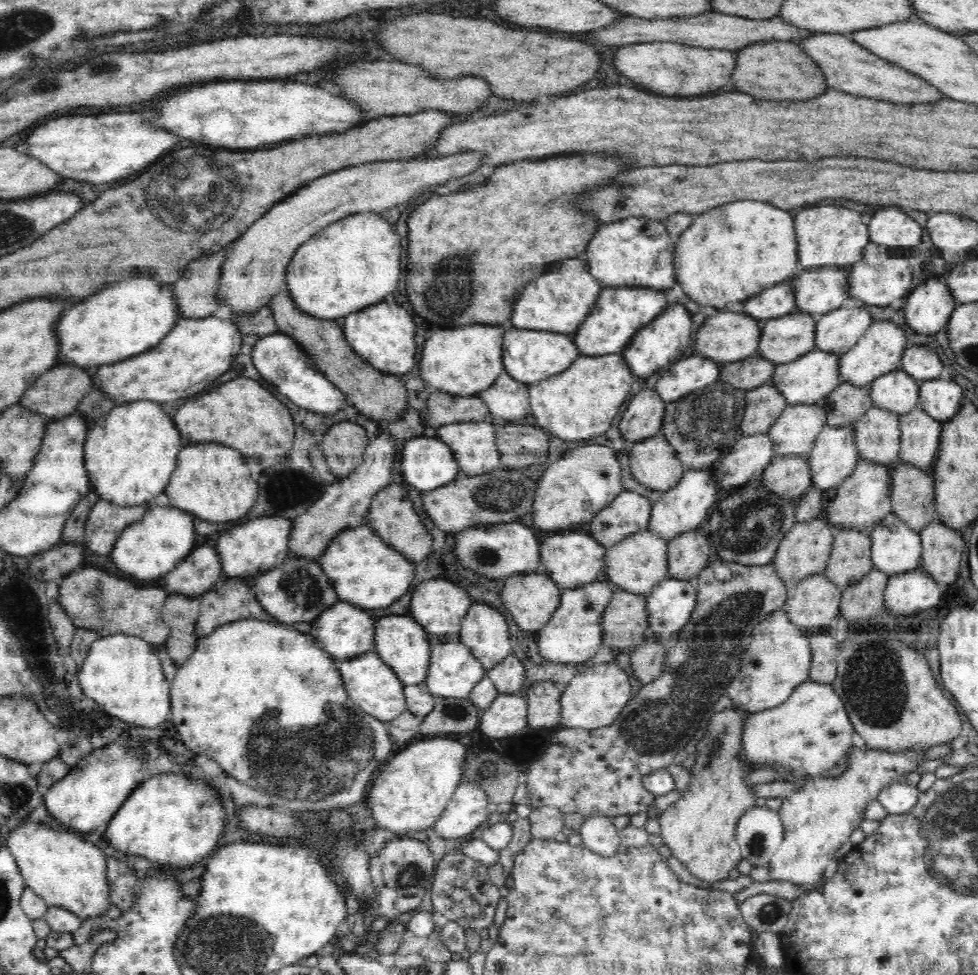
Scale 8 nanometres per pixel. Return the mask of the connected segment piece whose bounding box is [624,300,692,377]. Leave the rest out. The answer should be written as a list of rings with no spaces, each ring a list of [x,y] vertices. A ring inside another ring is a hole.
[[[674,300],[674,302],[670,302],[669,308],[662,312],[662,316],[654,318],[650,322],[650,326],[642,328],[634,336],[630,348],[624,350],[624,360],[637,377],[652,376],[656,370],[659,370],[668,362],[674,364],[684,357],[682,350],[687,348],[690,336],[692,336],[692,316],[684,306],[680,306]]]

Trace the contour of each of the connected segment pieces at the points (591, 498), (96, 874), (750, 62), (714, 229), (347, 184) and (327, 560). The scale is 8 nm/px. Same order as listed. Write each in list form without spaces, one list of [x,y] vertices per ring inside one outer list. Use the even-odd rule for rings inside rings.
[[[598,444],[580,446],[580,448],[564,454],[560,460],[550,462],[539,480],[540,482],[536,482],[534,504],[532,504],[532,512],[528,515],[528,523],[532,528],[544,530],[544,532],[539,532],[542,535],[565,532],[568,531],[568,528],[576,528],[576,526],[592,522],[597,512],[610,504],[614,497],[624,490],[622,487],[622,466],[616,457],[616,452],[612,448],[598,446]]]
[[[28,820],[10,832],[6,847],[15,858],[27,889],[40,896],[49,908],[66,908],[82,920],[109,913],[112,900],[110,882],[105,875],[107,856],[94,843],[80,838],[75,832],[56,830]]]
[[[771,40],[754,43],[737,50],[732,82],[738,91],[764,100],[803,101],[828,90],[825,74],[794,41]]]
[[[737,200],[698,214],[672,248],[677,290],[680,284],[694,302],[722,308],[734,300],[744,302],[782,280],[790,281],[798,264],[798,241],[788,212],[756,200]]]
[[[462,151],[439,157],[424,154],[409,159],[361,164],[314,179],[306,187],[275,204],[226,247],[217,298],[236,313],[268,307],[274,296],[287,292],[288,264],[298,248],[316,231],[356,213],[382,214],[393,206],[399,207],[427,187],[474,172],[482,160],[484,155],[478,151]]]
[[[365,522],[354,528],[339,532],[316,560],[322,566],[324,574],[332,580],[332,586],[340,600],[350,602],[362,609],[386,608],[404,596],[414,580],[414,566],[396,554],[376,531]],[[382,562],[382,564],[368,564]]]

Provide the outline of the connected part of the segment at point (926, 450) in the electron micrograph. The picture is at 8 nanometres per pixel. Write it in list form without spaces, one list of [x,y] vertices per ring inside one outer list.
[[[919,406],[902,415],[899,423],[899,457],[902,462],[926,470],[937,459],[943,423],[931,418]]]

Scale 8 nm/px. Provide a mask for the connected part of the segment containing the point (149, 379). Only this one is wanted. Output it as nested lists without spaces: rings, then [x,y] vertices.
[[[216,316],[180,318],[172,331],[154,349],[112,364],[98,367],[92,382],[98,384],[114,400],[124,405],[134,401],[172,402],[184,396],[200,394],[198,388],[206,388],[206,380],[214,380],[232,368],[232,362],[240,354],[242,336],[238,325],[230,319]]]

